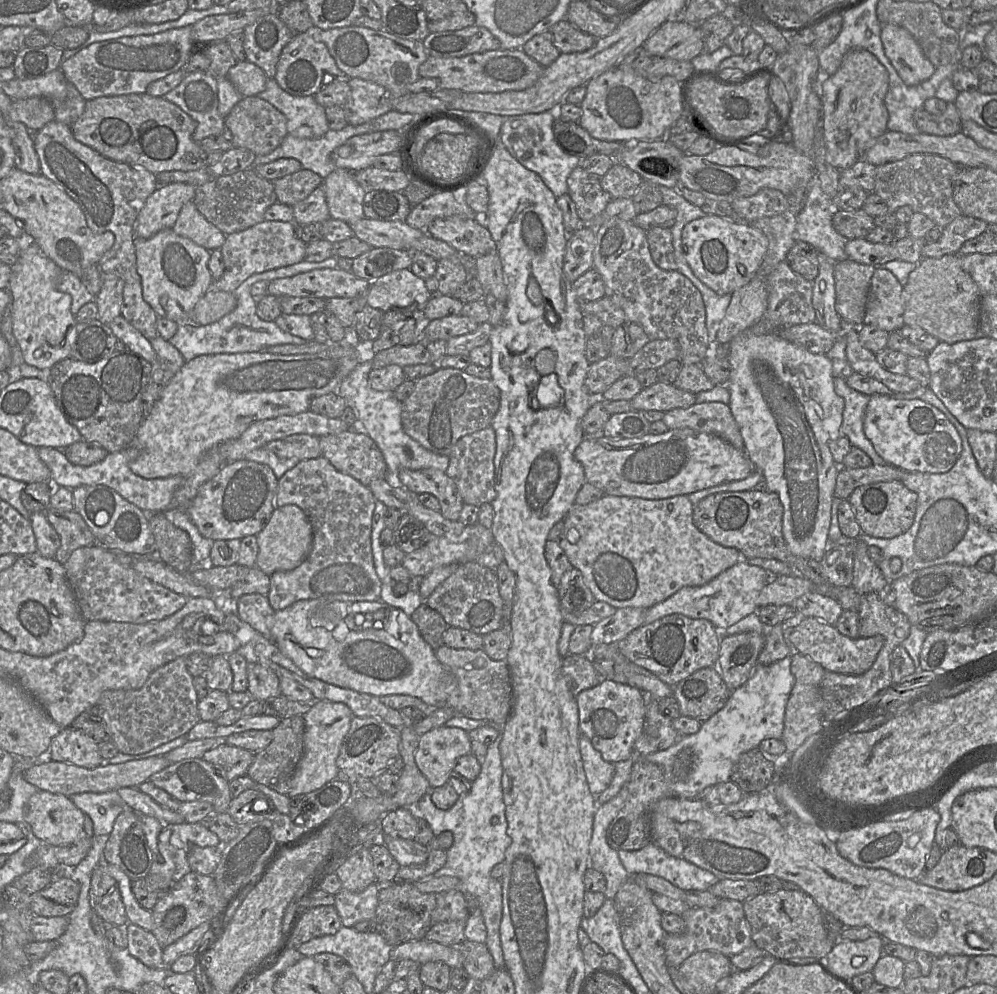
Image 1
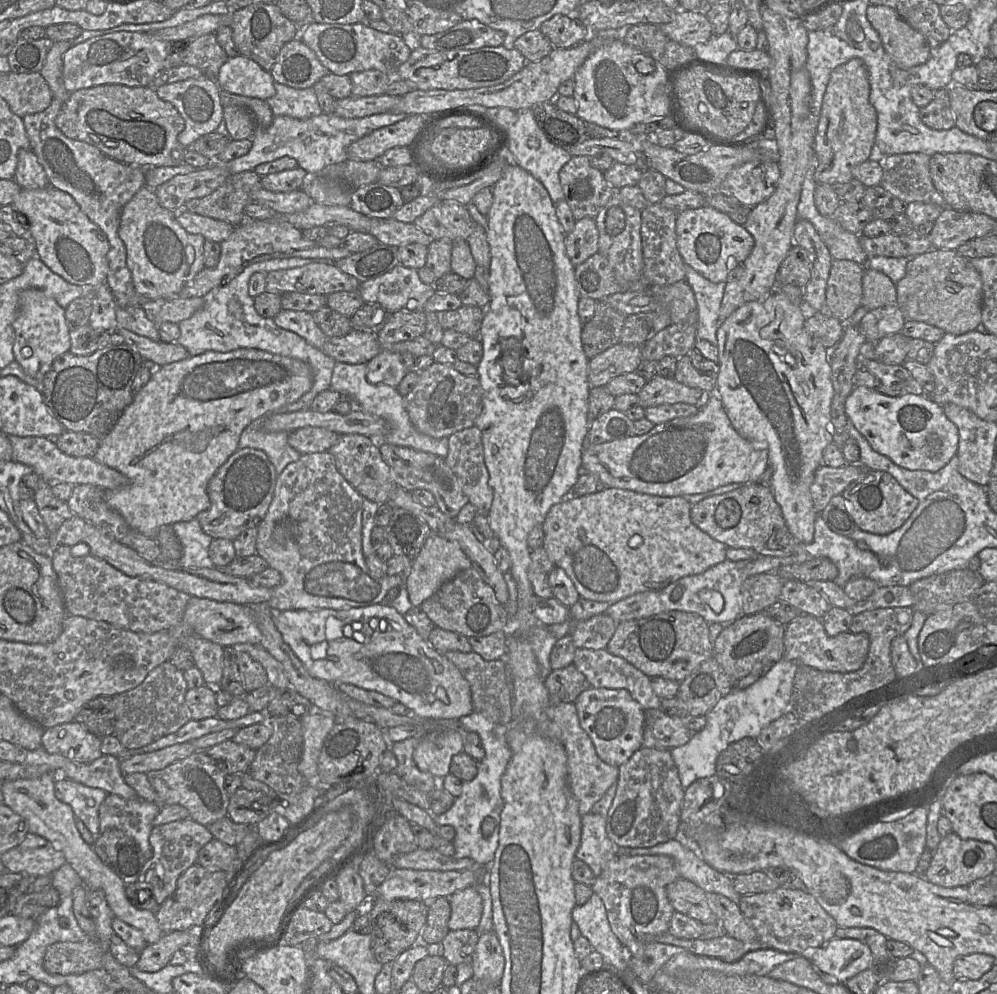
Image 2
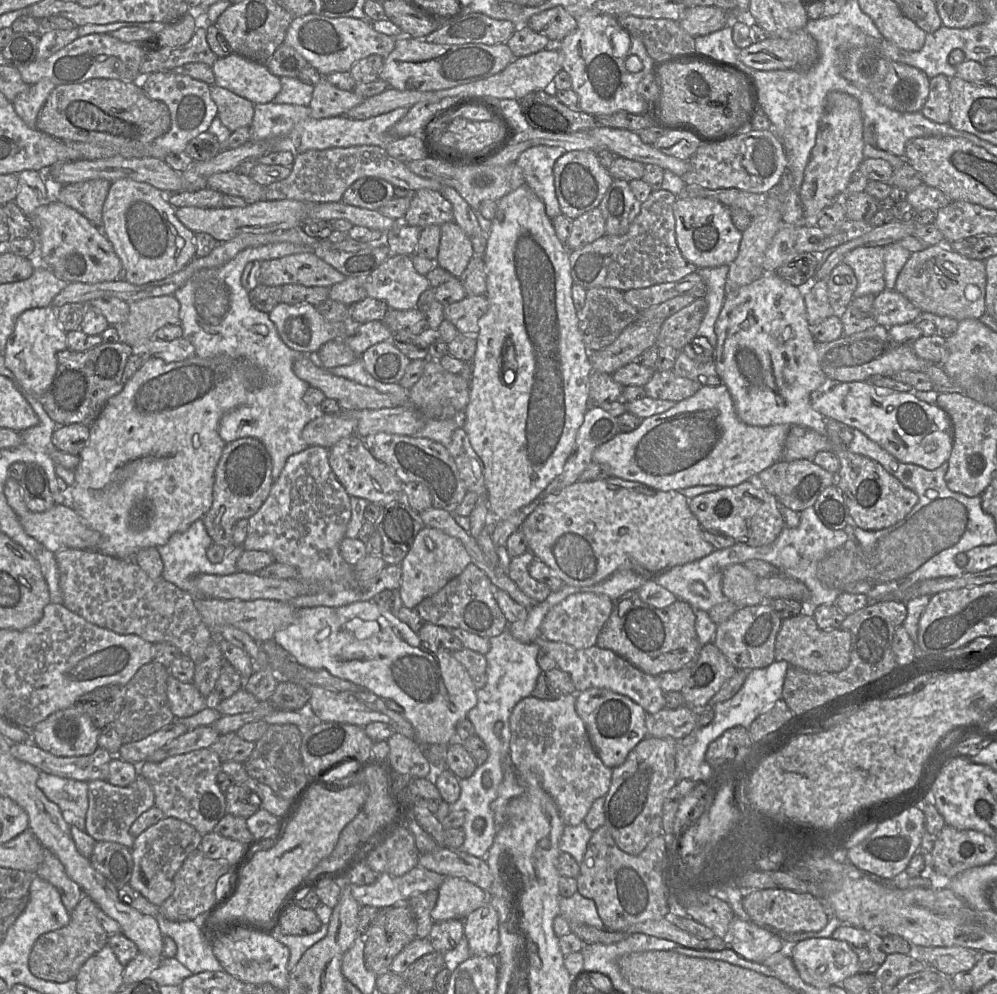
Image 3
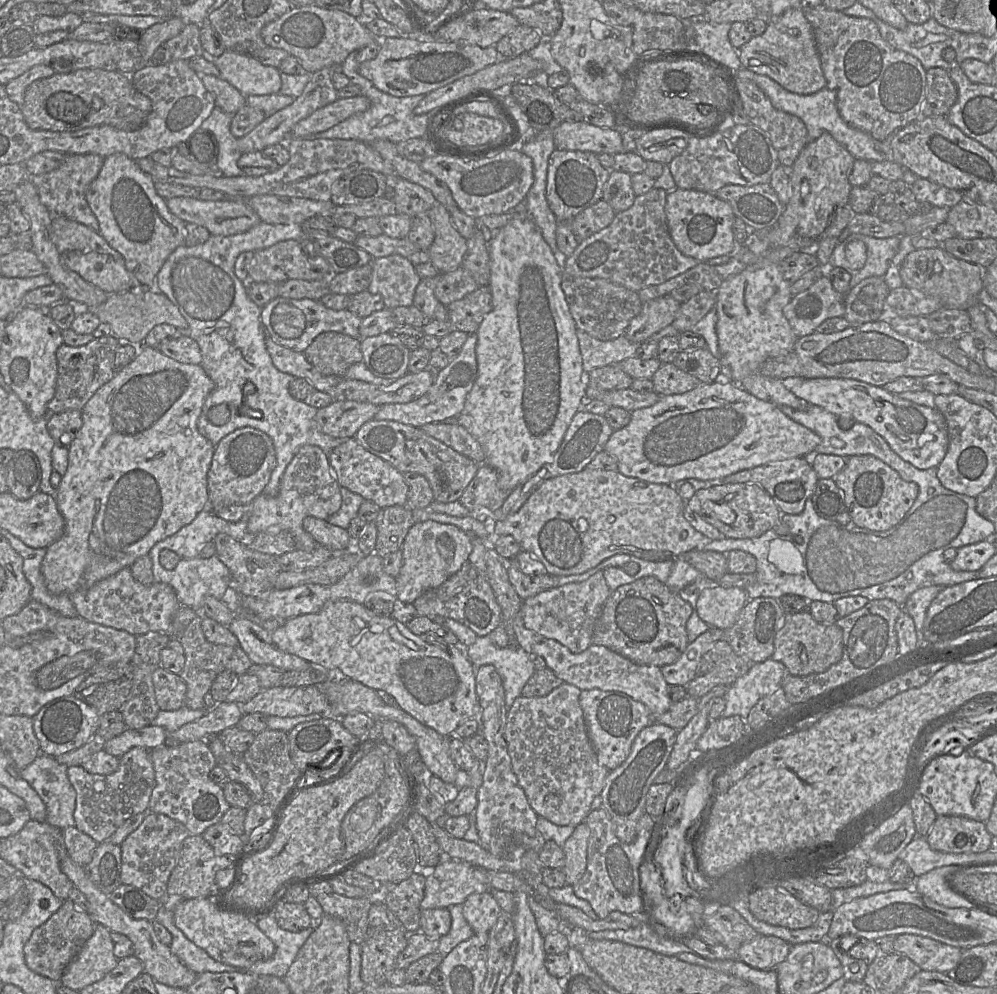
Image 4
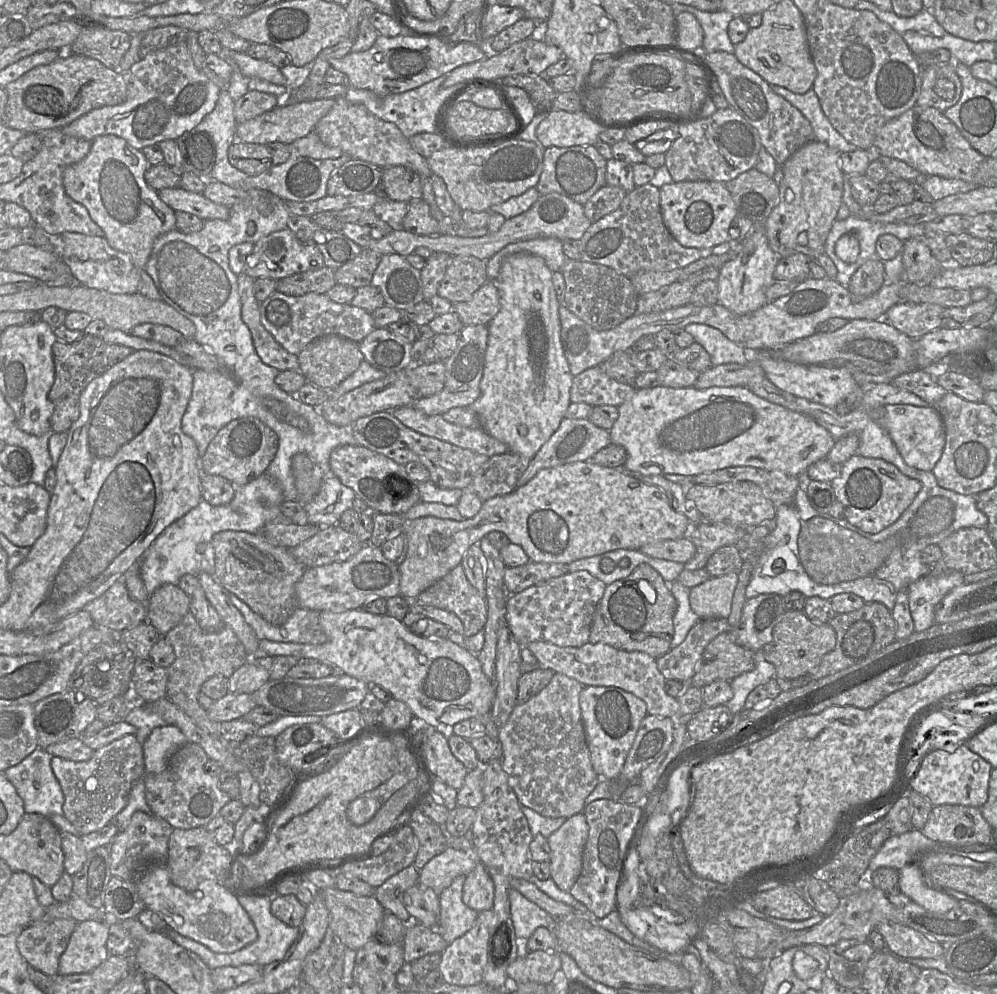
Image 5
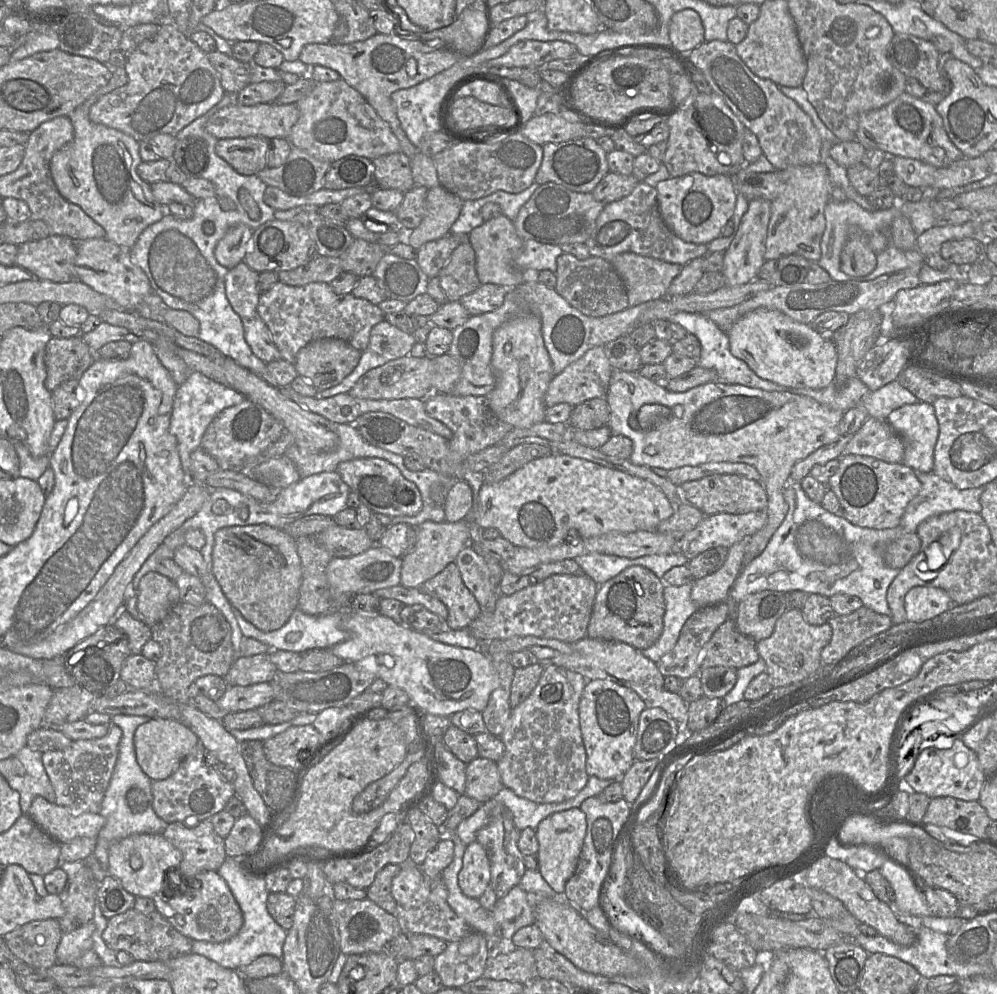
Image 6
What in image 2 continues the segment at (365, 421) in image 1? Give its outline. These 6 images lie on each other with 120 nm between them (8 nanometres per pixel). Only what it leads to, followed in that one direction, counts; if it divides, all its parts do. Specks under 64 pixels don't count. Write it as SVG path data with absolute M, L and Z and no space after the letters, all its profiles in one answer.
M336 362L331 378L331 389L339 392L343 398L349 399L355 408L384 419L388 424L388 433L383 439L384 442L432 453L445 459L448 454L448 438L437 439L419 432L409 419L405 397L394 387L370 383L367 381L366 372L366 363Z

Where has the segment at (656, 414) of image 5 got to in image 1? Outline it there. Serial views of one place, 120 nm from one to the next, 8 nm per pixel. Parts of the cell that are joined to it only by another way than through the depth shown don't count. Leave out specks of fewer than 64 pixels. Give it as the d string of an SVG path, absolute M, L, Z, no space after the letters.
M690 428L668 429L662 434L647 434L639 438L630 439L615 439L602 435L585 437L575 449L574 458L582 465L584 469L585 481L591 483L592 485L603 491L604 495L637 497L649 500L666 499L679 495L688 496L691 493L711 488L720 484L745 479L755 470L753 464L748 459L745 450L738 450L734 448L732 445L716 435L698 432Z

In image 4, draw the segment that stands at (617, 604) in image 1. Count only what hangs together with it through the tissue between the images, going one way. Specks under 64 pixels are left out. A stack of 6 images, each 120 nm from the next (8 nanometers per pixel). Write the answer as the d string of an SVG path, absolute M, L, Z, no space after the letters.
M584 468L580 472L545 480L522 507L505 519L492 522L492 537L511 535L525 550L540 560L549 574L581 574L616 554L629 554L648 561L681 558L689 551L702 548L708 538L685 518L686 501L673 486L624 476L617 470Z

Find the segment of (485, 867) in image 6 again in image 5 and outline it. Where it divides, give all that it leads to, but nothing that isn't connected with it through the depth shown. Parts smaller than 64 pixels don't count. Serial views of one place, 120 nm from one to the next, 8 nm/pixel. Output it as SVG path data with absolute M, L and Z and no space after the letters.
M482 862L465 876L462 889L463 903L477 911L490 910L494 902L494 884Z

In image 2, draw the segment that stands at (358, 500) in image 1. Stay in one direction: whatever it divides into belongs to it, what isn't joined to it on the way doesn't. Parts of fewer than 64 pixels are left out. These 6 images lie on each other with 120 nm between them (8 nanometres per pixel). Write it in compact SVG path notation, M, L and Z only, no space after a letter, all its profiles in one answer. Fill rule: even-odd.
M329 451L302 454L277 476L273 499L265 517L256 527L256 554L282 576L281 583L272 589L268 601L274 612L371 606L383 603L389 589L400 587L406 582L408 573L376 577L367 567L362 550L363 502L364 498L338 472ZM280 522L292 523L292 537L283 544L271 540L273 530Z

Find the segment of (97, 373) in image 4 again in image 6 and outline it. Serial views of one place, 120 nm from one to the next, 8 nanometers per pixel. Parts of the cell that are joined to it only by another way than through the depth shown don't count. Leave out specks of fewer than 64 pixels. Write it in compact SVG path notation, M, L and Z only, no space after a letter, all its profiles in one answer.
M80 336L51 337L45 347L44 362L47 370L45 387L52 392L68 380L80 380L94 363L97 355Z

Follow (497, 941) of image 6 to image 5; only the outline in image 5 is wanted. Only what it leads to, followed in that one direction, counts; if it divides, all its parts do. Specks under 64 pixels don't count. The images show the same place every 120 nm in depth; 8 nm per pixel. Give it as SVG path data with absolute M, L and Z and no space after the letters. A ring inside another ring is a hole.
M458 876L439 893L440 915L437 930L447 944L468 932L478 913L463 903L462 889L465 876ZM512 888L508 890L508 899L510 903L510 917L515 935L517 939L520 939L520 942L526 941L538 927L546 927L552 932L555 919L537 904L528 900L519 891Z

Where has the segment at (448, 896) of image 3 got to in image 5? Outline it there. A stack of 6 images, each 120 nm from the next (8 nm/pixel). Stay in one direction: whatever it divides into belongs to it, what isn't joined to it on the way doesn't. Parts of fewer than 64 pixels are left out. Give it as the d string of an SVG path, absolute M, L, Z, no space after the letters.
M447 847L441 854L429 860L419 871L418 884L440 893L458 876L469 874L478 861L474 852Z

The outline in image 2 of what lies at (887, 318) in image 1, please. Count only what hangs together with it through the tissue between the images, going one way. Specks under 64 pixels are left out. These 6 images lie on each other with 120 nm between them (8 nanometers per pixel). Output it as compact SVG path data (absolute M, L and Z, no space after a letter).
M866 268L861 305L869 310L897 305L896 285L882 272Z

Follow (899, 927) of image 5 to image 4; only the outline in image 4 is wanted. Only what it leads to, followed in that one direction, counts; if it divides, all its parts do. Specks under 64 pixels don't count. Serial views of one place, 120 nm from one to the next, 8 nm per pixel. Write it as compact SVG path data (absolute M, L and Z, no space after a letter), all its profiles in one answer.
M916 934L895 936L895 953L901 953L922 970L947 973L958 963L962 950L932 938Z

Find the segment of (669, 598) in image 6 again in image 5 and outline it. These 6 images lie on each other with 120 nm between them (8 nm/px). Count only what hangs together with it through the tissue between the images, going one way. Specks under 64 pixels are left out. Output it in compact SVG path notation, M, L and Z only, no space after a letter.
M677 580L670 585L671 592L677 601L677 610L673 618L674 635L671 649L680 645L686 638L689 630L701 619L692 610L690 605L691 588L683 586Z

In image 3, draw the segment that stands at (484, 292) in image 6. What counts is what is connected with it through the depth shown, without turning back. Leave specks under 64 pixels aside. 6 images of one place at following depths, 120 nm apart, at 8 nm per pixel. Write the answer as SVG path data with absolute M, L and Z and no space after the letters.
M466 295L462 300L445 306L443 316L459 333L476 336L479 331L478 321L487 308L488 301L485 295Z

